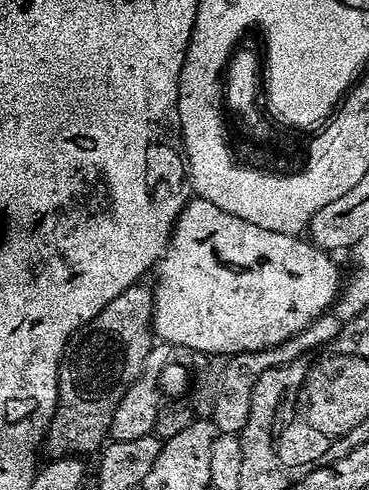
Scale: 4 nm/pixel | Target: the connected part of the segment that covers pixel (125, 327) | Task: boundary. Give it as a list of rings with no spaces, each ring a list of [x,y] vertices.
[[[142,284],[130,285],[113,303],[109,303],[87,325],[78,329],[68,341],[63,358],[59,360],[59,394],[55,414],[47,428],[45,453],[47,457],[78,458],[79,453],[98,454],[108,440],[113,411],[117,411],[117,403],[129,391],[129,387],[137,380],[143,370],[145,359],[153,347],[153,330],[151,328],[151,294]]]

